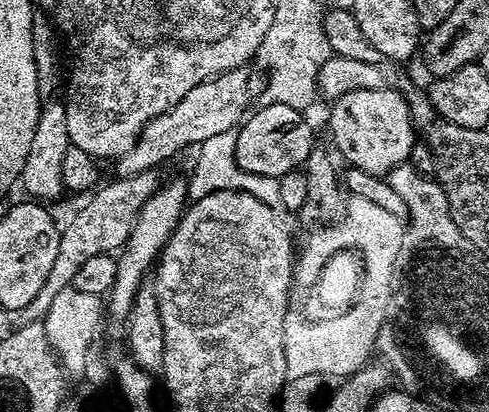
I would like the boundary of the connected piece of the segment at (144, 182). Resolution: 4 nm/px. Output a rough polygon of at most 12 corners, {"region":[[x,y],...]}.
{"region":[[156,169],[101,184],[63,226],[38,295],[18,313],[43,322],[78,267],[125,248],[161,188]]}

